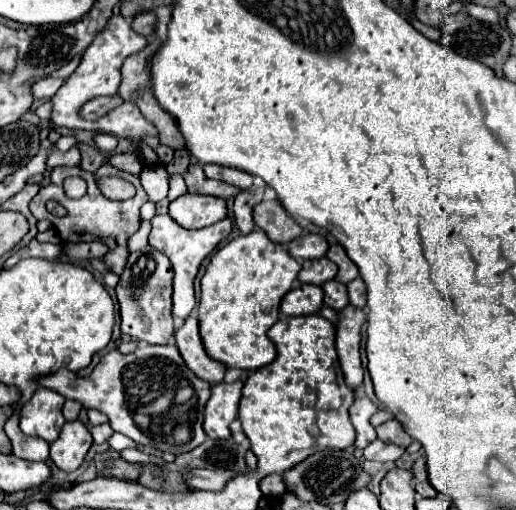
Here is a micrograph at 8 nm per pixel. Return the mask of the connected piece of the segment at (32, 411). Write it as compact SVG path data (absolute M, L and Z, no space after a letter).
M37 388L31 400L21 406L19 412L19 428L27 436L39 436L47 442L55 442L59 438L61 426L65 418L61 414L65 398L53 390Z

